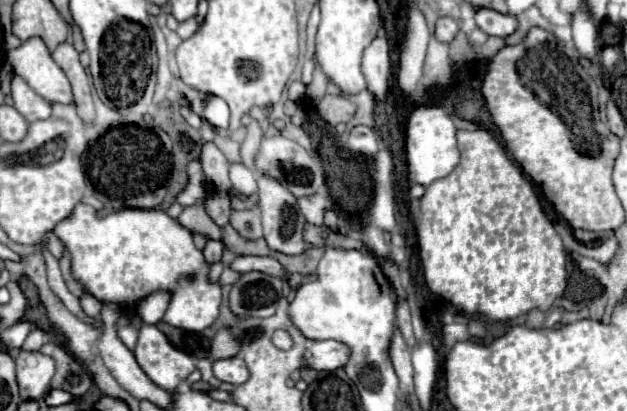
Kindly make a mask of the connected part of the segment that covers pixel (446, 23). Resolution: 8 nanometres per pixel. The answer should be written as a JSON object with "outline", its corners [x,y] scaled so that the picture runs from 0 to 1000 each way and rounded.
{"outline":[[[702,41],[695,56],[699,56],[699,80],[695,80],[695,90],[699,90],[702,100],[708,100],[708,105],[718,105],[718,100],[724,95],[724,85],[730,80],[727,51],[718,46],[718,41]]]}

